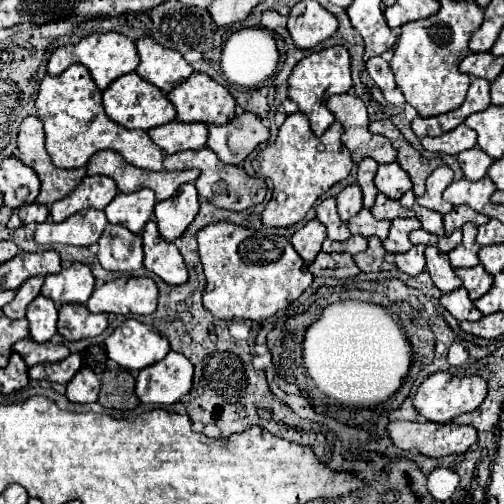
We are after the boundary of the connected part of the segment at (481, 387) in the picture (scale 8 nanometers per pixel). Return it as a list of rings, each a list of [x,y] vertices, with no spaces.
[[[436,372],[420,384],[412,404],[418,410],[418,414],[422,414],[426,420],[446,424],[446,422],[452,422],[460,414],[474,412],[482,404],[484,398],[486,398],[486,382],[480,376],[458,378],[458,376],[452,376],[448,372]]]

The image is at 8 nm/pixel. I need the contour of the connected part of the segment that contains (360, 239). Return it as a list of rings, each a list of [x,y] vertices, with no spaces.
[[[352,236],[350,240],[346,242],[332,242],[332,240],[324,240],[322,244],[322,250],[324,252],[348,252],[348,254],[358,254],[366,248],[366,238],[364,236]]]

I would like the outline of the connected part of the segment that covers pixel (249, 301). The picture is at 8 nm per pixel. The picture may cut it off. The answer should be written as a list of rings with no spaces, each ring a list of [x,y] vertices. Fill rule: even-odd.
[[[212,222],[198,232],[196,240],[206,276],[204,308],[218,320],[262,322],[298,300],[314,280],[306,268],[308,264],[284,236],[242,228],[232,222]]]

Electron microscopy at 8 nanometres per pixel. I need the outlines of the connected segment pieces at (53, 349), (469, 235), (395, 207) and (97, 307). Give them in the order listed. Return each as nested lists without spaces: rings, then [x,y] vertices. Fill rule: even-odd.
[[[24,338],[24,340],[16,342],[14,344],[14,352],[18,352],[30,368],[36,366],[36,364],[60,362],[70,354],[64,344],[52,344],[52,342],[38,344],[38,342],[30,340],[30,338]]]
[[[468,222],[468,224],[464,224],[462,232],[464,232],[464,236],[462,236],[460,246],[454,248],[454,250],[448,254],[448,256],[450,256],[450,264],[452,264],[454,268],[458,268],[458,266],[466,266],[466,268],[468,268],[468,266],[480,264],[480,260],[478,260],[480,244],[476,242],[476,232],[478,232],[478,228]]]
[[[378,194],[376,196],[376,202],[370,210],[378,220],[394,220],[394,218],[400,218],[400,216],[414,216],[412,210],[406,210],[402,208],[396,200],[388,200],[388,196],[384,194]]]
[[[116,278],[96,288],[86,302],[90,312],[152,314],[158,304],[158,288],[152,278]]]

